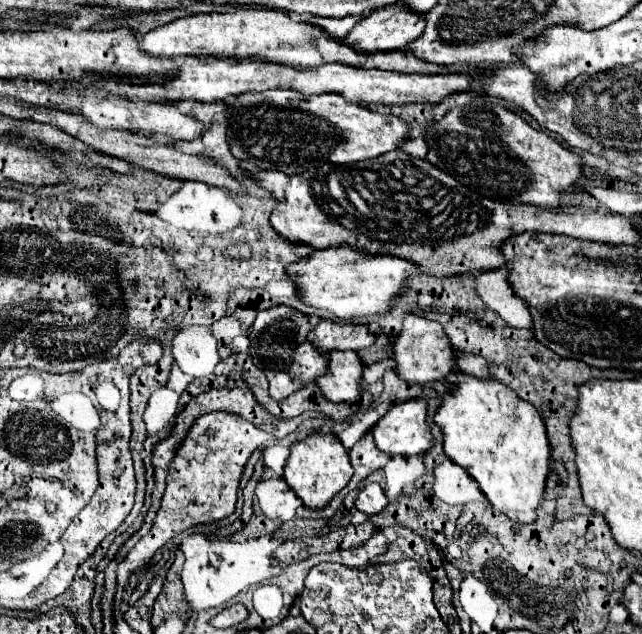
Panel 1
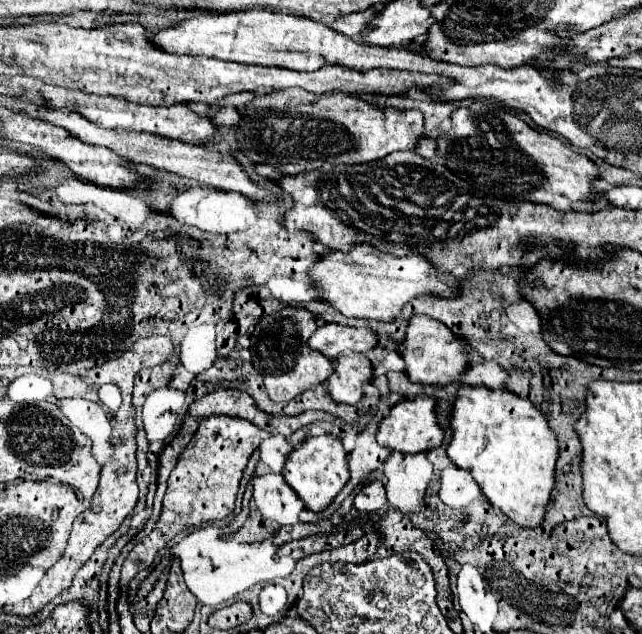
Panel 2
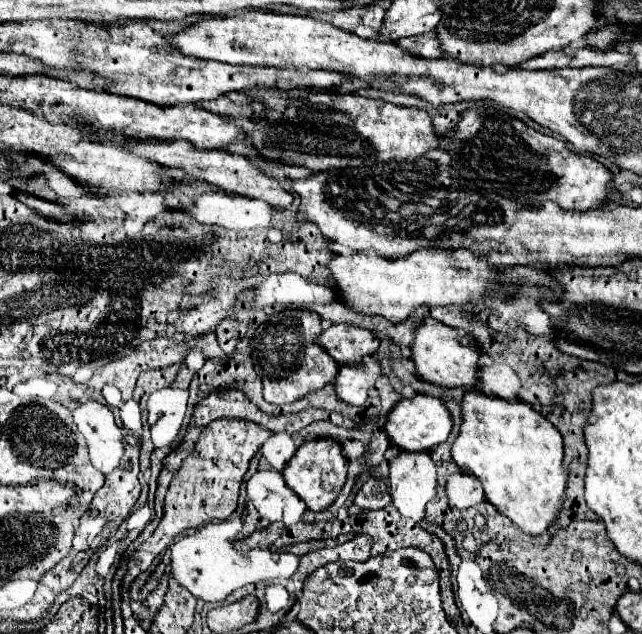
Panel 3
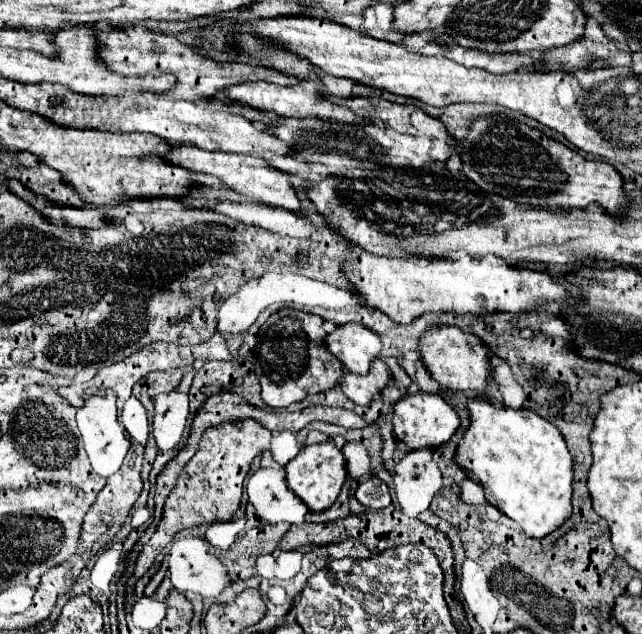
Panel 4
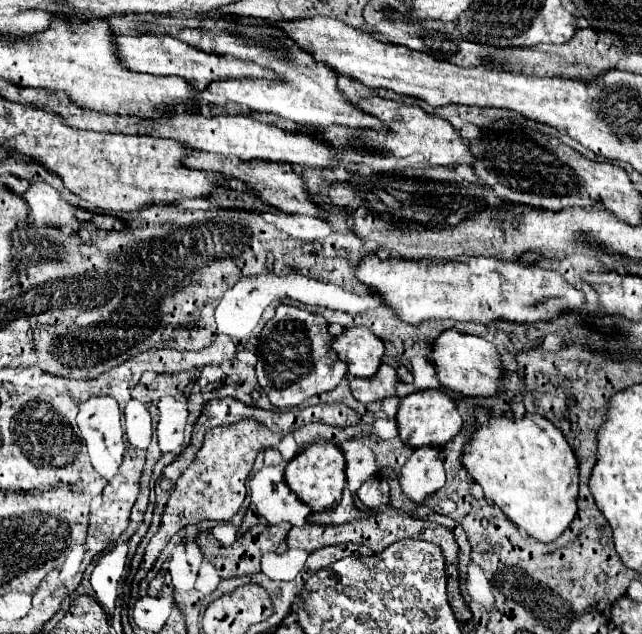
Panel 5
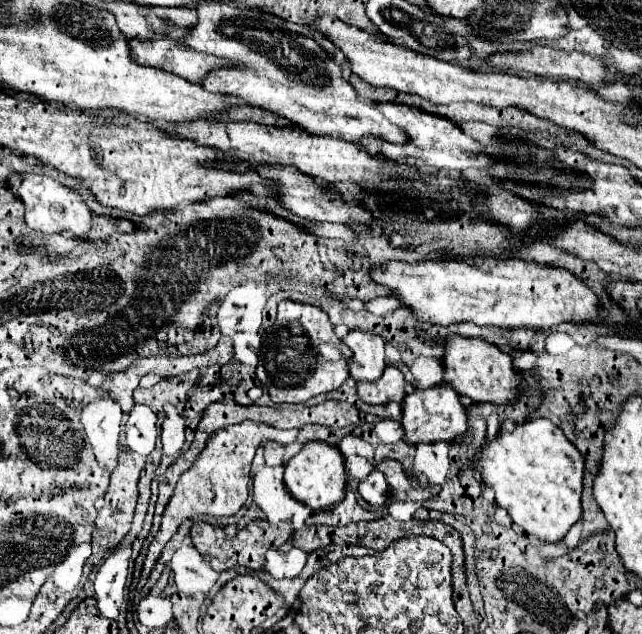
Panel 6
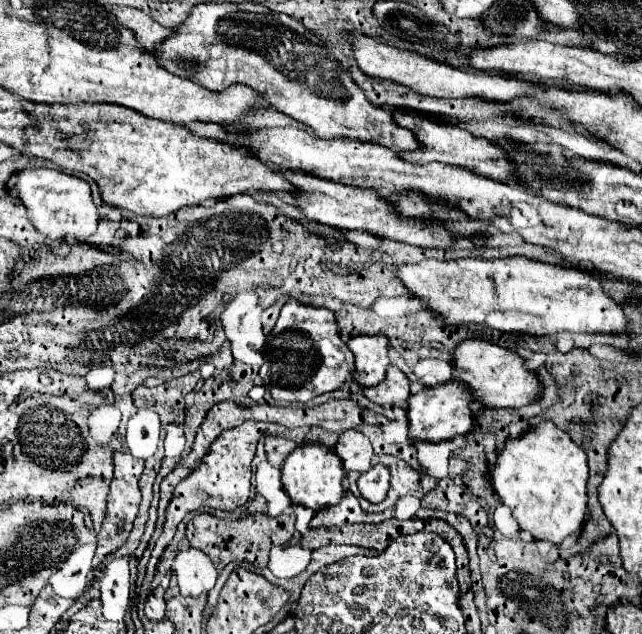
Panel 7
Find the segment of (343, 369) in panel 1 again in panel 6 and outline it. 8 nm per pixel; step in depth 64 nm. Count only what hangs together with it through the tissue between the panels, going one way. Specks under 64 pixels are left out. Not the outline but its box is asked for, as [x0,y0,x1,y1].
[356,366,404,404]

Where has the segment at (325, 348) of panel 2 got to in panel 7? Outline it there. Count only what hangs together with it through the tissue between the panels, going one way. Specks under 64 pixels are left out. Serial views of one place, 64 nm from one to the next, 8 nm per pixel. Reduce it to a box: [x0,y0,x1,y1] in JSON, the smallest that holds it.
[348,336,390,386]

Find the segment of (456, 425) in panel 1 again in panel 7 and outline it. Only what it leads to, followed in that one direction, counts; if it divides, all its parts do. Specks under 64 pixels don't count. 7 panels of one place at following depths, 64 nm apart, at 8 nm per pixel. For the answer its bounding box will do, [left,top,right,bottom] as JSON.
[490,422,588,544]

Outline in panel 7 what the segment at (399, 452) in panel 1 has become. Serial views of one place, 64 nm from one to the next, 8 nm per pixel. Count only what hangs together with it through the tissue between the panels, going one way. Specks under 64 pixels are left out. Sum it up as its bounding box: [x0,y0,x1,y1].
[408,380,474,442]

